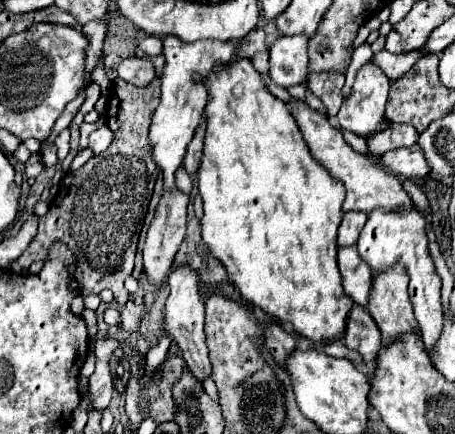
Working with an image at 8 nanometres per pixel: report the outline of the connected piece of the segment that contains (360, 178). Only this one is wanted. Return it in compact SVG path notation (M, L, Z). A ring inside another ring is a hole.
M294 99L288 103L290 105L290 113L294 115L308 147L310 153L316 161L320 161L336 179L344 181L346 185L346 201L342 205L342 211L364 211L370 213L374 207L382 207L388 211L394 209L402 209L402 207L410 207L412 199L410 195L402 189L398 177L394 173L388 173L386 169L382 169L378 163L374 163L370 157L356 153L342 137L342 131L332 127L328 123L328 117L310 109L306 101L302 99Z

